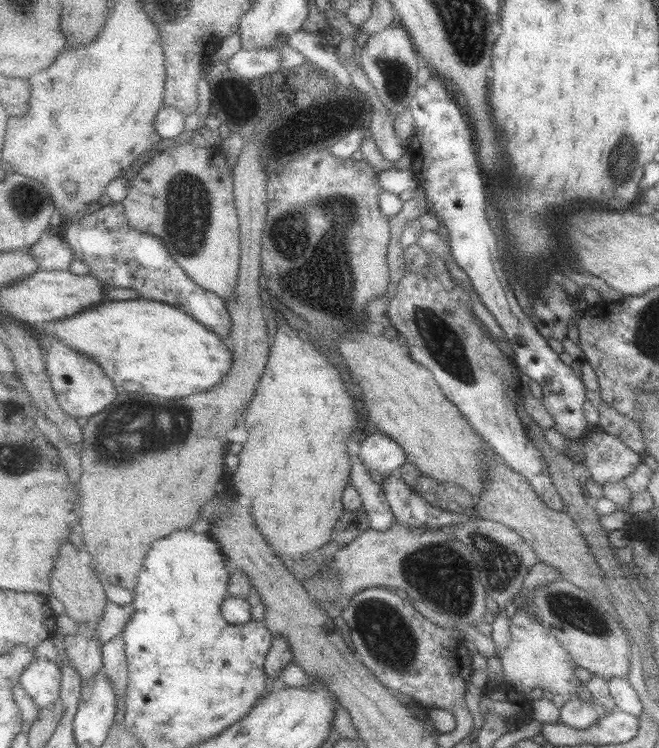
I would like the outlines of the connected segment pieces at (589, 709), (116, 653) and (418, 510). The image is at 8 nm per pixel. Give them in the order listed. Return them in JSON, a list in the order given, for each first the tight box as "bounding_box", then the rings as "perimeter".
[{"bounding_box":[560,699,606,730],"perimeter":[[[595,699],[593,702],[572,700],[561,708],[560,722],[578,730],[586,730],[600,720],[600,715],[604,717],[606,712],[602,704],[598,704]]]},{"bounding_box":[103,635,130,701],"perimeter":[[[122,635],[104,647],[106,666],[103,672],[112,679],[120,701],[124,701],[129,690],[130,659],[127,648],[126,638]]]},{"bounding_box":[383,473,474,529],"perimeter":[[[399,473],[386,478],[383,485],[395,515],[407,527],[435,529],[442,525],[456,526],[458,522],[474,520],[474,515],[436,508]]]}]

